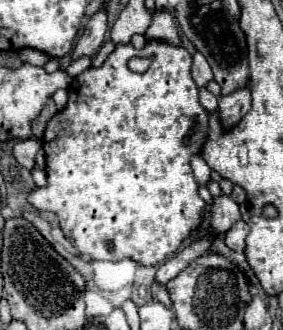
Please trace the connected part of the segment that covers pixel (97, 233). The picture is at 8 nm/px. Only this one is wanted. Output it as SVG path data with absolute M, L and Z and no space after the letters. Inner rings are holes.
M148 41L144 49L134 49L132 45L116 45L114 53L104 61L102 67L88 67L86 71L80 73L80 77L76 75L74 81L68 87L68 105L64 111L56 113L44 133L42 139L42 147L46 151L46 175L48 175L48 185L46 187L38 187L30 193L28 201L38 209L38 211L54 211L60 219L60 229L64 231L66 239L74 243L74 247L78 249L80 255L88 255L92 259L108 259L108 261L118 261L124 257L130 257L142 265L156 265L164 259L168 259L170 255L176 253L176 249L180 247L180 243L192 233L192 229L198 225L202 211L204 211L204 201L198 195L198 187L196 187L196 179L190 167L190 157L200 153L206 141L206 133L208 133L208 113L202 109L202 105L198 103L198 87L192 81L192 55L184 49L184 47L174 47L162 41ZM132 57L148 57L152 59L150 67L146 73L138 75L132 73L128 69L128 59ZM186 139L192 139L192 147L186 145ZM106 241L114 243L114 249L110 251L106 247Z

